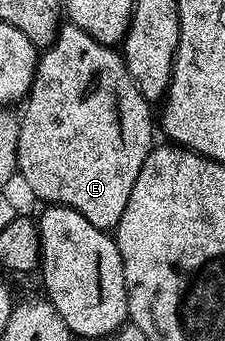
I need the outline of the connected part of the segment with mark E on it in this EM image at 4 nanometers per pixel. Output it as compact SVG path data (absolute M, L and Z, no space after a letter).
M62 22L60 29L57 30L56 41L40 52L37 72L33 78L33 88L29 91L24 107L25 115L23 111L20 116L21 128L19 129L19 149L17 150L19 179L29 186L29 191L35 198L42 199L42 204L70 207L75 209L75 213L83 213L83 217L87 217L87 221L91 221L91 225L95 225L99 230L112 232L119 225L119 217L123 217L123 209L127 209L127 200L131 197L131 188L135 185L135 177L139 177L139 169L143 169L143 161L147 161L150 151L155 146L155 140L153 140L155 115L154 112L153 115L149 112L150 100L145 99L143 93L139 93L139 89L135 89L135 81L131 81L131 77L127 73L124 54L120 50L95 41L95 37L91 37L91 33L83 33L83 29L79 29L73 23Z

